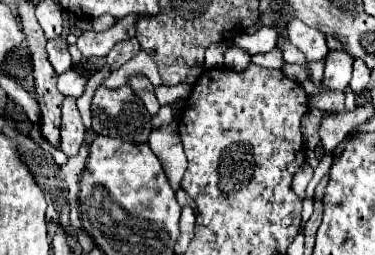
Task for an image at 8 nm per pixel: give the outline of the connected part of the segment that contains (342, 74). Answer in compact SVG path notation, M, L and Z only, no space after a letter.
M329 51L327 65L325 65L325 77L321 85L331 91L345 91L351 81L351 65L353 57L343 51Z

